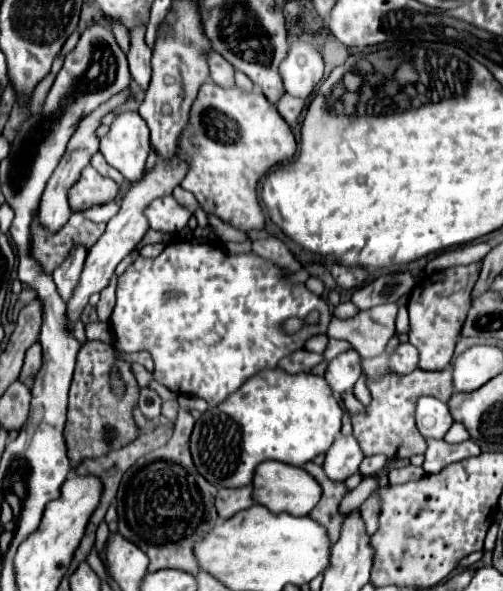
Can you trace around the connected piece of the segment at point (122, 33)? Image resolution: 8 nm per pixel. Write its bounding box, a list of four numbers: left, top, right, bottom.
[113,21,129,55]

